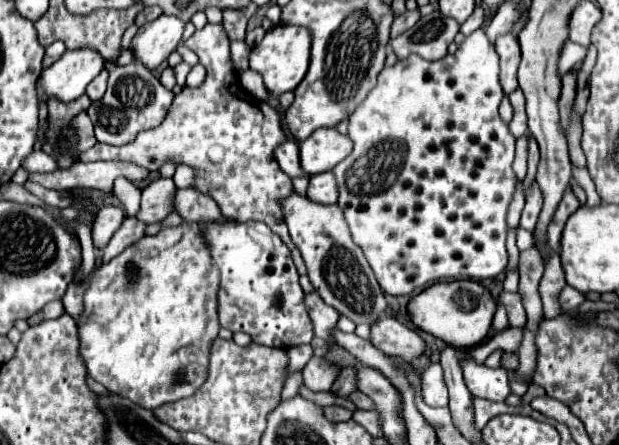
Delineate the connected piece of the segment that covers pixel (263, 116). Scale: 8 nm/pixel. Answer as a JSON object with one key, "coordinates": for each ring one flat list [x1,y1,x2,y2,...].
{"coordinates":[[207,24,201,30,195,30,195,34,184,44,199,56,199,62,207,68,203,84,199,88,185,86,175,96,173,108,159,128,141,132,135,142,123,146,97,142,93,148,83,152,79,160,123,160,135,162,153,172,159,170,167,160,195,168,199,172,195,188,211,196,227,220,265,222,291,250,291,258,299,274,305,274,301,252,291,242,281,212,281,198,293,194,293,184,291,178,281,172,273,156,273,150,287,140,277,108,263,104,239,86,239,74,233,68,229,38,223,26]]}

